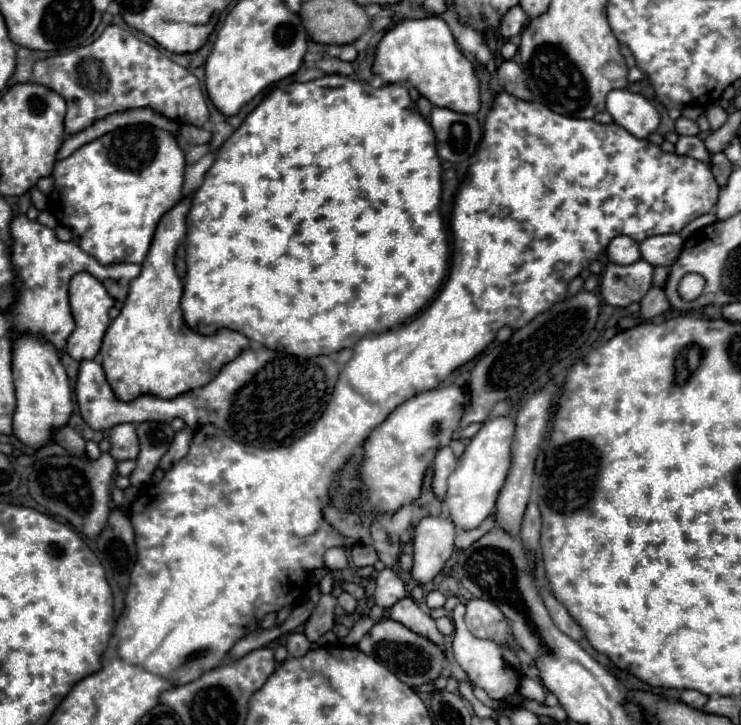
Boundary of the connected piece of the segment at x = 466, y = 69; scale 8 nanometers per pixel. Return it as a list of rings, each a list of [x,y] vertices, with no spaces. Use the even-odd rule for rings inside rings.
[[[437,15],[395,23],[379,41],[371,69],[383,83],[411,83],[435,107],[453,109],[457,113],[479,111],[479,81],[473,65],[457,49],[447,23]]]

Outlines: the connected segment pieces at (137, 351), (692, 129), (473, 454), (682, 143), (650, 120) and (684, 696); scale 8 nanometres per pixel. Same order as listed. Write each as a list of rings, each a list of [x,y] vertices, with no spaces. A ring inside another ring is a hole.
[[[181,199],[171,211],[167,211],[161,217],[155,237],[153,237],[153,243],[151,243],[151,249],[141,265],[141,275],[131,281],[125,305],[123,305],[119,317],[109,325],[109,329],[105,333],[103,347],[101,347],[101,357],[103,357],[101,365],[103,365],[105,377],[111,385],[111,389],[115,391],[115,397],[119,401],[133,401],[133,397],[137,397],[137,393],[153,393],[155,397],[161,397],[161,399],[179,397],[181,393],[187,393],[189,389],[199,389],[201,385],[207,385],[219,373],[219,369],[223,365],[227,365],[239,353],[249,349],[249,339],[237,331],[223,329],[223,331],[217,331],[215,335],[199,335],[199,333],[191,331],[183,321],[181,307],[179,307],[183,283],[175,273],[175,249],[185,235],[185,215],[187,215],[189,207],[191,207],[191,201]]]
[[[679,117],[677,123],[675,123],[675,131],[677,131],[679,135],[697,135],[697,133],[699,133],[699,127],[697,127],[695,121],[685,119],[685,117]]]
[[[495,417],[485,421],[477,435],[465,447],[465,453],[457,459],[455,471],[447,479],[447,495],[443,499],[443,515],[449,517],[457,529],[475,529],[493,513],[497,495],[505,483],[511,465],[511,439],[515,431],[513,417]]]
[[[679,137],[677,145],[675,145],[675,151],[679,155],[687,155],[687,157],[699,159],[703,163],[709,163],[711,157],[713,157],[713,153],[705,147],[705,143],[699,137]]]
[[[615,89],[607,95],[607,111],[613,121],[639,139],[647,139],[659,125],[657,109],[639,93]]]
[[[683,691],[681,693],[681,701],[683,703],[687,703],[687,705],[691,705],[691,707],[695,707],[695,709],[703,709],[705,707],[705,703],[707,703],[707,695],[703,695],[703,693],[699,693],[699,691]]]

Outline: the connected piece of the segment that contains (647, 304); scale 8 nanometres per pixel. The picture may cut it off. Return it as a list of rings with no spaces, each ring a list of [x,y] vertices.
[[[655,285],[649,289],[649,293],[646,294],[641,303],[639,318],[642,322],[648,322],[669,309],[669,301],[667,301],[663,289],[655,287]]]

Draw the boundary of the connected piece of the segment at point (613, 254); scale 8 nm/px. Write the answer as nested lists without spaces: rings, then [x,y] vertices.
[[[619,235],[619,237],[615,237],[615,239],[609,243],[609,247],[607,247],[607,257],[609,257],[611,263],[631,265],[633,261],[639,261],[639,259],[641,259],[639,243],[633,241],[631,237]]]

